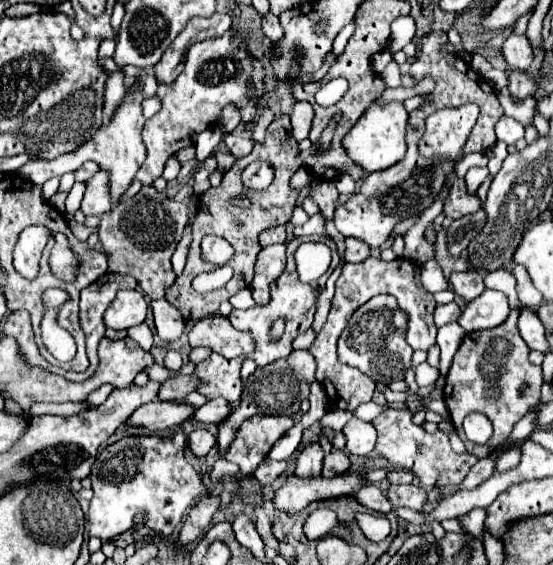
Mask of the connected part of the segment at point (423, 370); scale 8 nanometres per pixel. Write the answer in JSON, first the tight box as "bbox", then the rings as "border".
{"bbox":[415,363,439,387],"border":[[[427,363],[415,367],[415,373],[417,373],[417,383],[419,383],[419,387],[423,387],[423,385],[433,385],[433,383],[437,381],[437,377],[439,377],[439,369],[435,369],[435,367],[427,365]]]}

